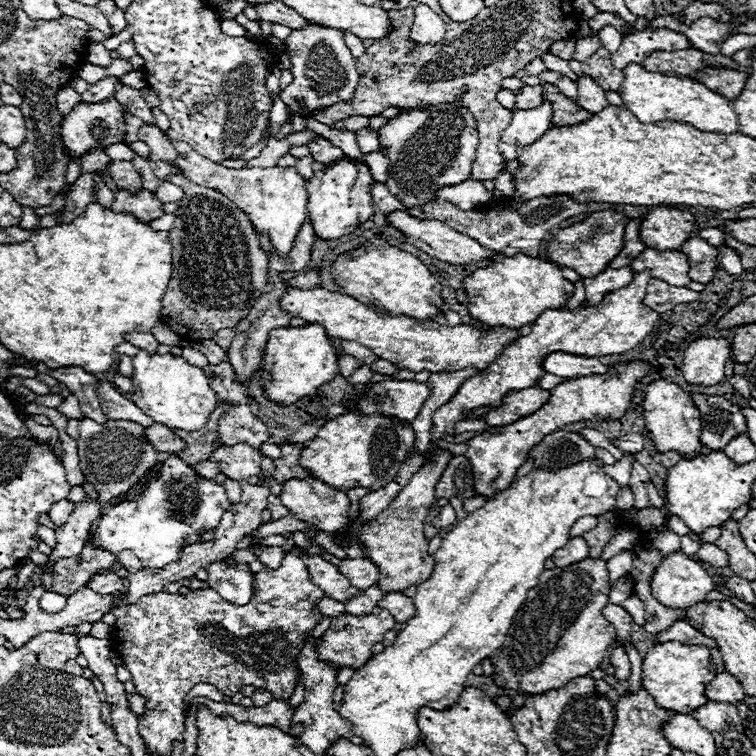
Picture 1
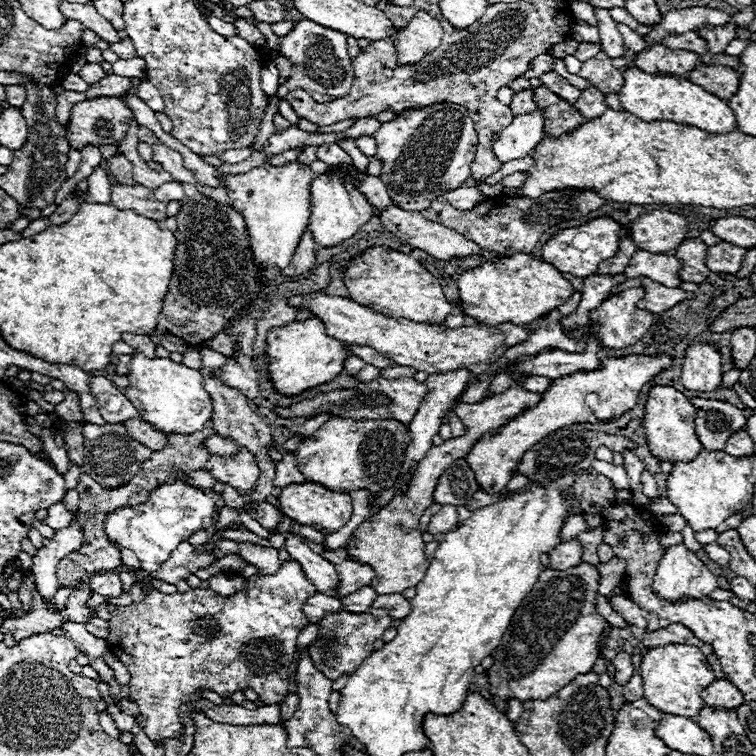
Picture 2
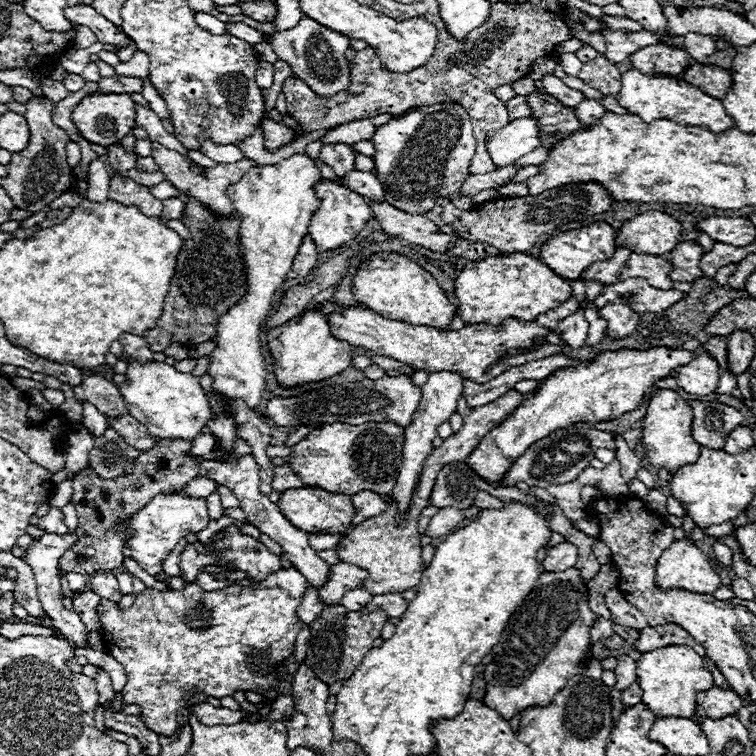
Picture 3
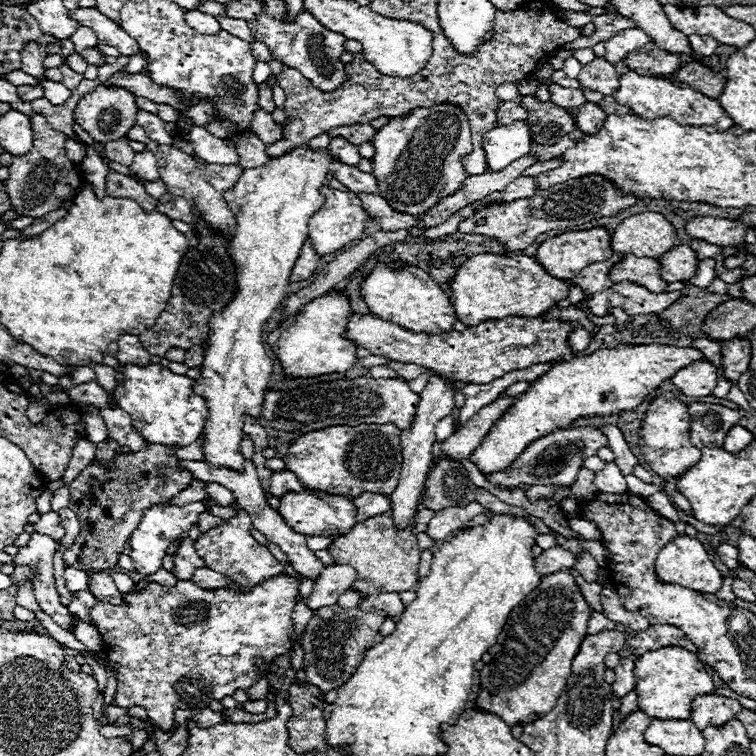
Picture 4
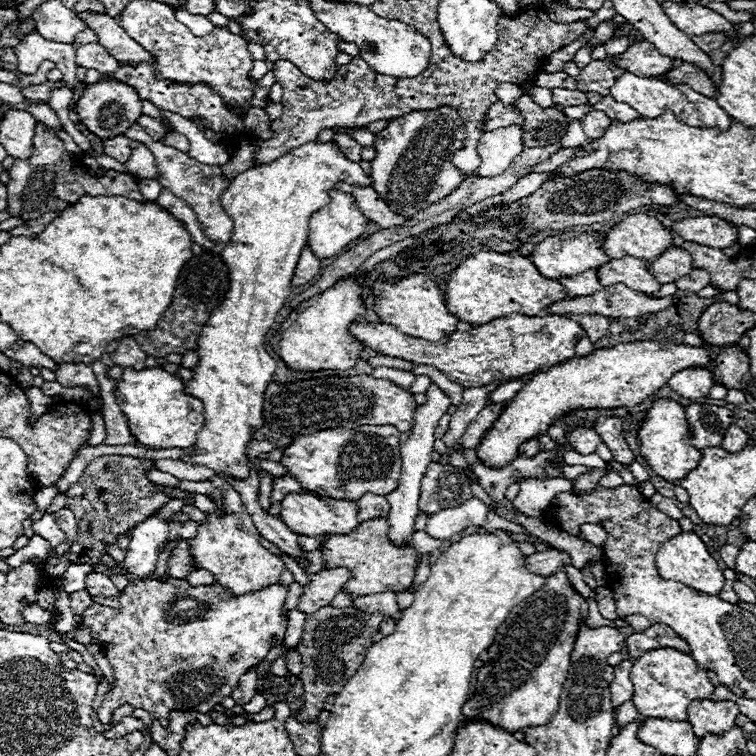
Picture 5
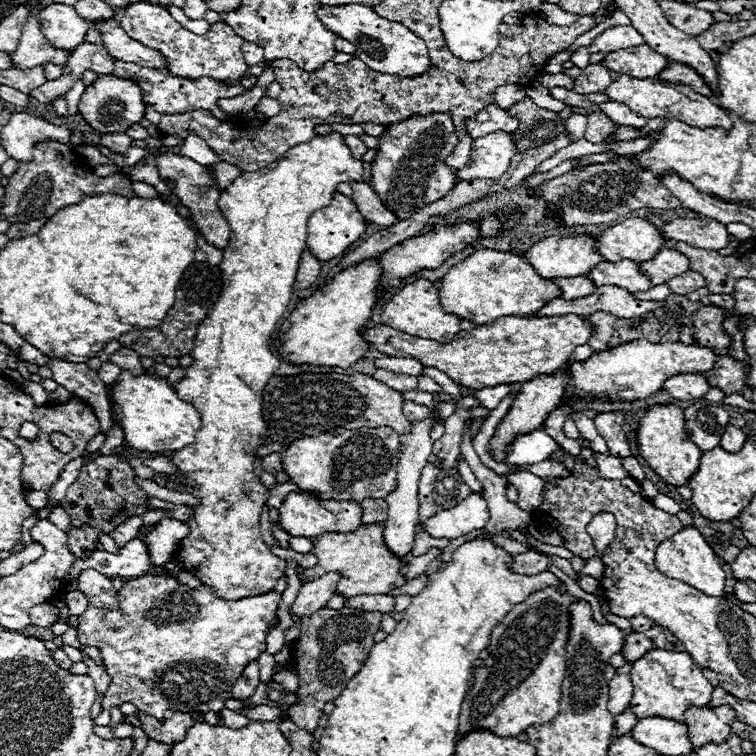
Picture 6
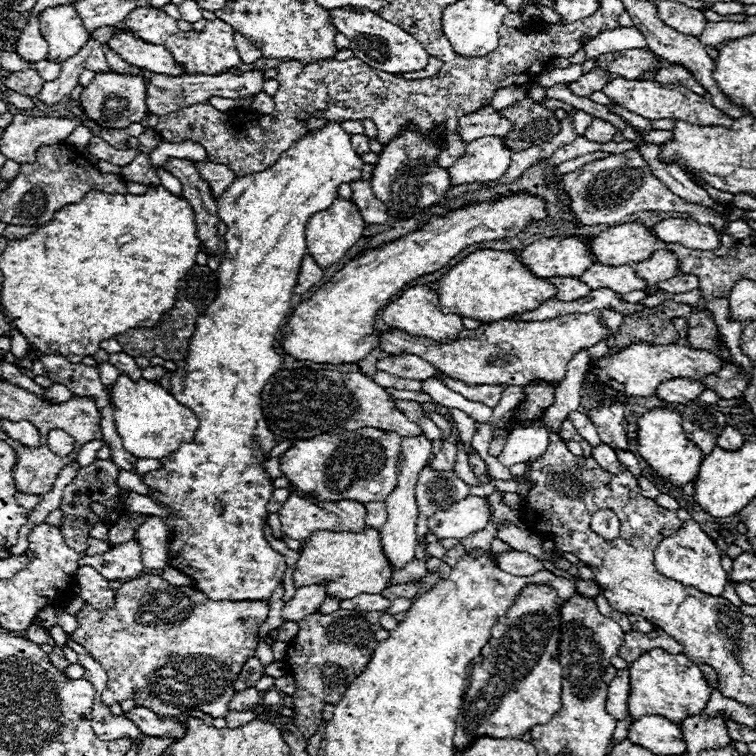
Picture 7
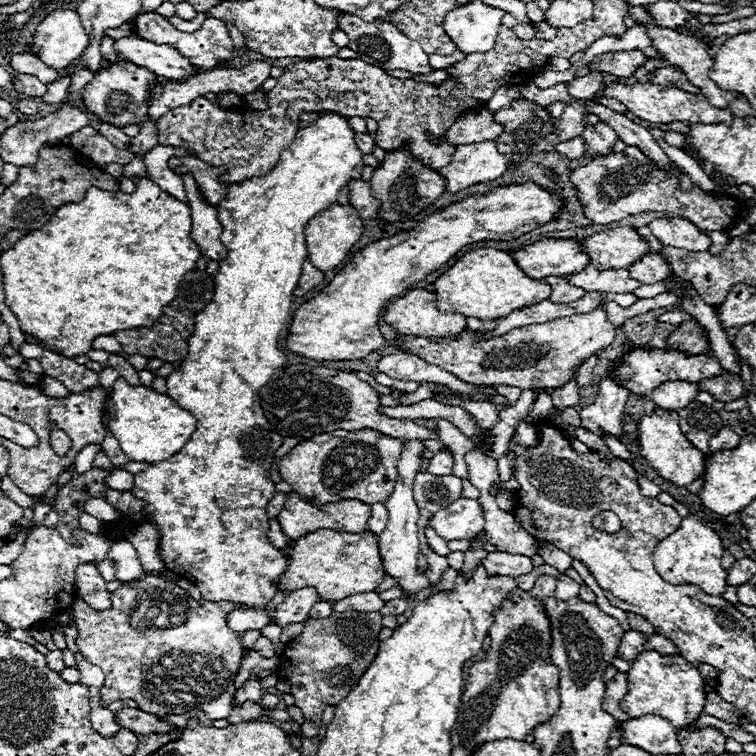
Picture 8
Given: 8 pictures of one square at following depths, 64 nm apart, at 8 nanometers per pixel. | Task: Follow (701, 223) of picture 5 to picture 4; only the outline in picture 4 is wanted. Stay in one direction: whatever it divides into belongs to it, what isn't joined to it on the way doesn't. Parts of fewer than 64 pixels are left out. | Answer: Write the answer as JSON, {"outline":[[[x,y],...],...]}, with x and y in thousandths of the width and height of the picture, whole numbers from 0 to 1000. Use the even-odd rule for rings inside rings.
{"outline":[[[915,288],[905,299],[907,310],[918,317],[934,317],[947,325],[979,325],[984,320],[984,310],[989,304],[987,296],[971,294],[966,288]]]}

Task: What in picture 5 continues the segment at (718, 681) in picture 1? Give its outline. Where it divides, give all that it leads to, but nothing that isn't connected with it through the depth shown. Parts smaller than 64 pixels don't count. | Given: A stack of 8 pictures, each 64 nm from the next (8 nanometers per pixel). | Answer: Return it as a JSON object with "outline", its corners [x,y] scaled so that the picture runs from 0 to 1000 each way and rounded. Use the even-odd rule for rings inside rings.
{"outline":[[[934,926],[934,929],[915,929],[907,944],[921,976],[929,979],[934,971],[955,974],[958,968],[963,968],[971,960],[971,952],[979,944],[979,939],[971,929]]]}

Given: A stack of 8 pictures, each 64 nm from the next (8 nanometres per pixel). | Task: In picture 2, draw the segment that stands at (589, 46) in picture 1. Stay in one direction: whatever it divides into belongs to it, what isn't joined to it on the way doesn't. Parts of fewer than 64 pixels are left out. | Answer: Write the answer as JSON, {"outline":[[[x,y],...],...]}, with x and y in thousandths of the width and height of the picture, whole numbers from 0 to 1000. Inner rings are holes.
{"outline":[[[767,56],[767,61],[765,61],[765,66],[759,69],[759,74],[762,74],[767,82],[775,82],[775,79],[786,77],[786,74],[788,74],[794,66],[796,66],[796,63],[794,63],[794,61],[788,61],[788,58]]]}

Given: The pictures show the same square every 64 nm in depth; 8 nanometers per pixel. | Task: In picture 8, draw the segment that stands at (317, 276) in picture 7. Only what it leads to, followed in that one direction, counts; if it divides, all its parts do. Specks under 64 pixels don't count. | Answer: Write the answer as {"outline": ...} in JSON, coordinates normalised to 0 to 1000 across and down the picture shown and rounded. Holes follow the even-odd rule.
{"outline":[[[405,344],[405,347],[402,347],[402,354],[399,354],[397,373],[394,373],[394,381],[389,384],[389,392],[402,392],[402,389],[410,386],[415,378],[421,378],[426,370],[429,370],[429,360],[423,360],[421,354],[415,354],[415,352]]]}

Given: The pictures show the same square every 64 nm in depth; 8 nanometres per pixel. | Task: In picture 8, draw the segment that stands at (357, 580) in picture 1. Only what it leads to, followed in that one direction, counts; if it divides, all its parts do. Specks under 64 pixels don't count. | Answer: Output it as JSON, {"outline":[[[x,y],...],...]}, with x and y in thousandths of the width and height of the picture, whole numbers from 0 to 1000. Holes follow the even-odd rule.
{"outline":[[[399,778],[384,783],[362,807],[362,823],[368,828],[381,828],[392,823],[402,823],[415,796],[421,796],[421,783],[415,778]]]}

